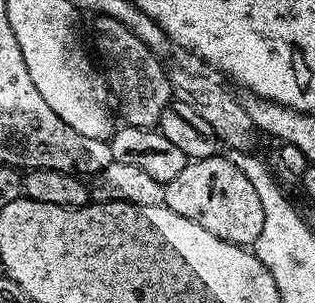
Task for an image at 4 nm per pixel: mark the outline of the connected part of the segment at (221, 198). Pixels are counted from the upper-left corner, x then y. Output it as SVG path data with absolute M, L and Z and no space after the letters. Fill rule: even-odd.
M229 157L196 158L187 161L182 171L173 180L165 182L164 204L176 216L184 216L208 228L212 236L237 246L253 247L260 228L264 228L264 208L260 196L252 188L248 176L230 162Z

